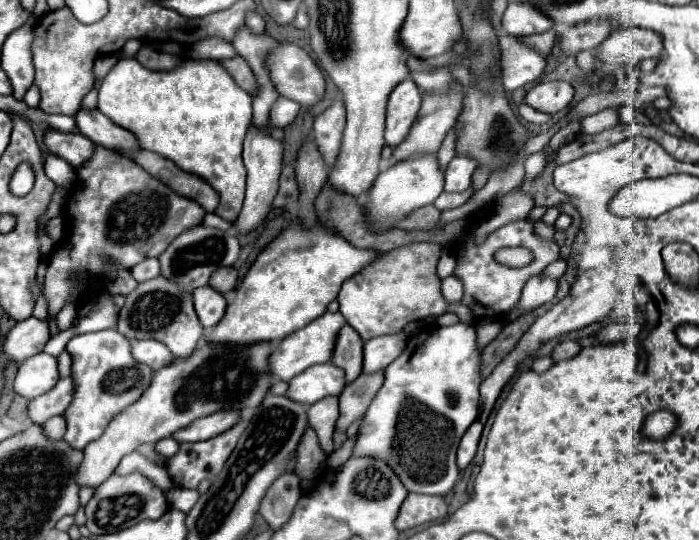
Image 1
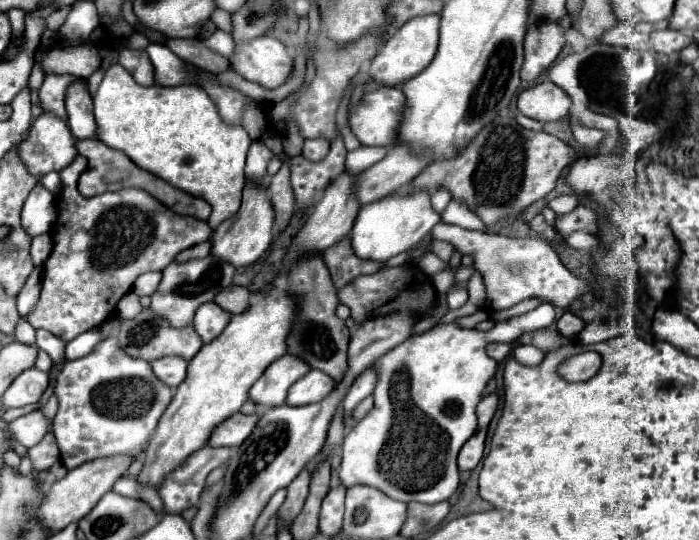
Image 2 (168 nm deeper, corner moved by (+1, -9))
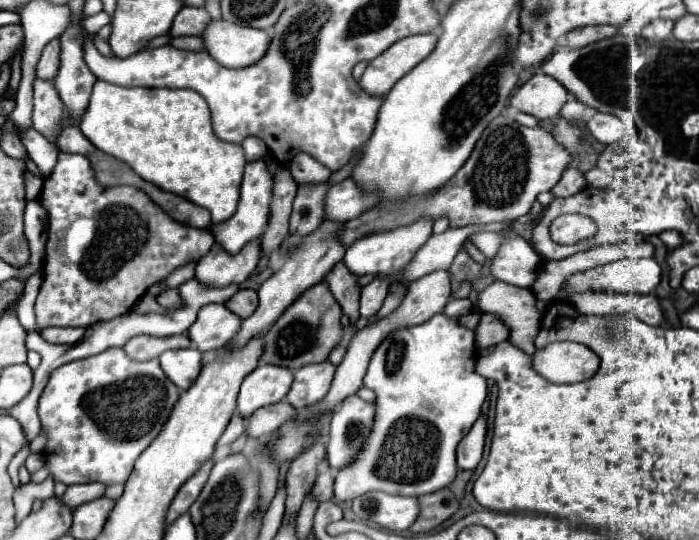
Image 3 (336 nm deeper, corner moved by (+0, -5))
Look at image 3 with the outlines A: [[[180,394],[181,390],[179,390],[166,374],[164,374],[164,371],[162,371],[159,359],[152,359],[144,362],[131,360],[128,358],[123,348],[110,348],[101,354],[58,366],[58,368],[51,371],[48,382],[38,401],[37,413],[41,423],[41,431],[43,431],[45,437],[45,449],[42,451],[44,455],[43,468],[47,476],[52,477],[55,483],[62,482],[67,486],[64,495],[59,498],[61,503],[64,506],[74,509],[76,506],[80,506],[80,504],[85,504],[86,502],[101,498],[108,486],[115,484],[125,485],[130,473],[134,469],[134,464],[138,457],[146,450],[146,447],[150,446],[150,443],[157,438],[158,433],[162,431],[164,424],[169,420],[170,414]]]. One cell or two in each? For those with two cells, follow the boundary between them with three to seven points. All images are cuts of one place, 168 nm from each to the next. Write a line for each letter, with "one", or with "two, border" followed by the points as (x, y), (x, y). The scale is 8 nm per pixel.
A: two, border (67, 486), (73, 483), (87, 483), (89, 481), (101, 481), (107, 486)

